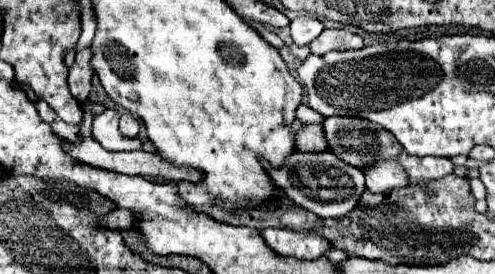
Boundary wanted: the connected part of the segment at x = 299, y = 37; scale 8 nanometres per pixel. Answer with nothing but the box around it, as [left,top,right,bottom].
[290,16,324,46]

